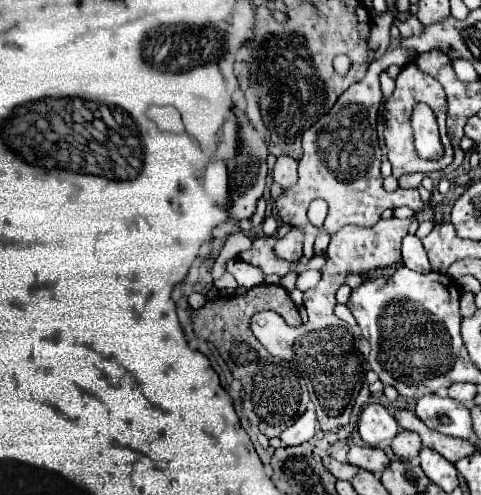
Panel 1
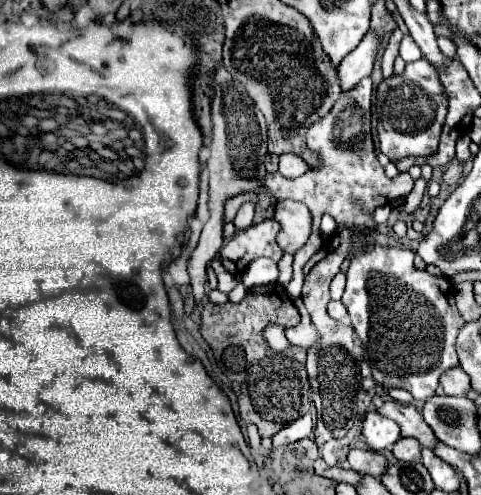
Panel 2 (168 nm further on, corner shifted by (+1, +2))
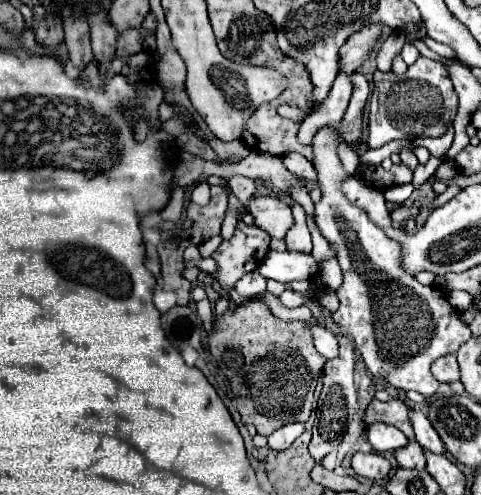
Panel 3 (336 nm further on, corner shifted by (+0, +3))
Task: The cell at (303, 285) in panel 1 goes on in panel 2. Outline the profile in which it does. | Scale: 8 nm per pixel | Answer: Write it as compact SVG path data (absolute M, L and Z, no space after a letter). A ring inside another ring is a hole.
M366 77L362 79L354 89L344 91L330 113L322 119L318 119L314 125L308 127L306 141L310 151L316 151L320 157L318 167L310 167L304 175L298 179L284 179L282 175L268 175L264 187L270 191L270 195L276 201L292 199L304 203L310 213L312 213L312 235L308 243L294 255L293 277L285 287L288 297L296 300L301 297L304 283L304 265L312 257L310 251L320 249L320 219L324 213L331 215L337 224L350 224L356 227L366 227L366 229L376 229L376 221L372 219L372 213L376 207L388 205L396 199L404 199L412 187L414 179L410 173L400 173L394 179L388 179L384 175L382 165L378 163L378 157L374 153L374 143L372 143L372 127L370 127L370 101L372 101L372 79Z

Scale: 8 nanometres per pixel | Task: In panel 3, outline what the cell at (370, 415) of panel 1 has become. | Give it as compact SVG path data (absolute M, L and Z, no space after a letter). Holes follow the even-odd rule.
M375 422L367 428L367 440L375 452L395 452L397 448L403 448L409 444L403 432L383 422Z

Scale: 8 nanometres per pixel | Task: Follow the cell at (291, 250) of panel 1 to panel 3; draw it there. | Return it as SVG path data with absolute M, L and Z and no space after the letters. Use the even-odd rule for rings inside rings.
M253 196L247 204L247 212L253 216L253 224L271 238L283 238L293 220L291 206L275 196Z

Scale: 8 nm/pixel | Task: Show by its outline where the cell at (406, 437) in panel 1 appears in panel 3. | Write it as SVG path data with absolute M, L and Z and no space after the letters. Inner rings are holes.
M409 442L405 448L399 448L395 452L395 458L399 462L401 468L409 468L409 470L423 470L425 468L425 456L423 456L423 448L417 442Z

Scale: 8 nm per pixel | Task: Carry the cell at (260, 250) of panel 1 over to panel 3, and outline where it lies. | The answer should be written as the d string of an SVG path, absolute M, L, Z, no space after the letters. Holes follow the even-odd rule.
M237 222L235 234L229 240L223 240L211 254L217 262L217 282L223 292L229 292L243 274L259 268L269 252L269 240L271 238L267 238L261 228Z

